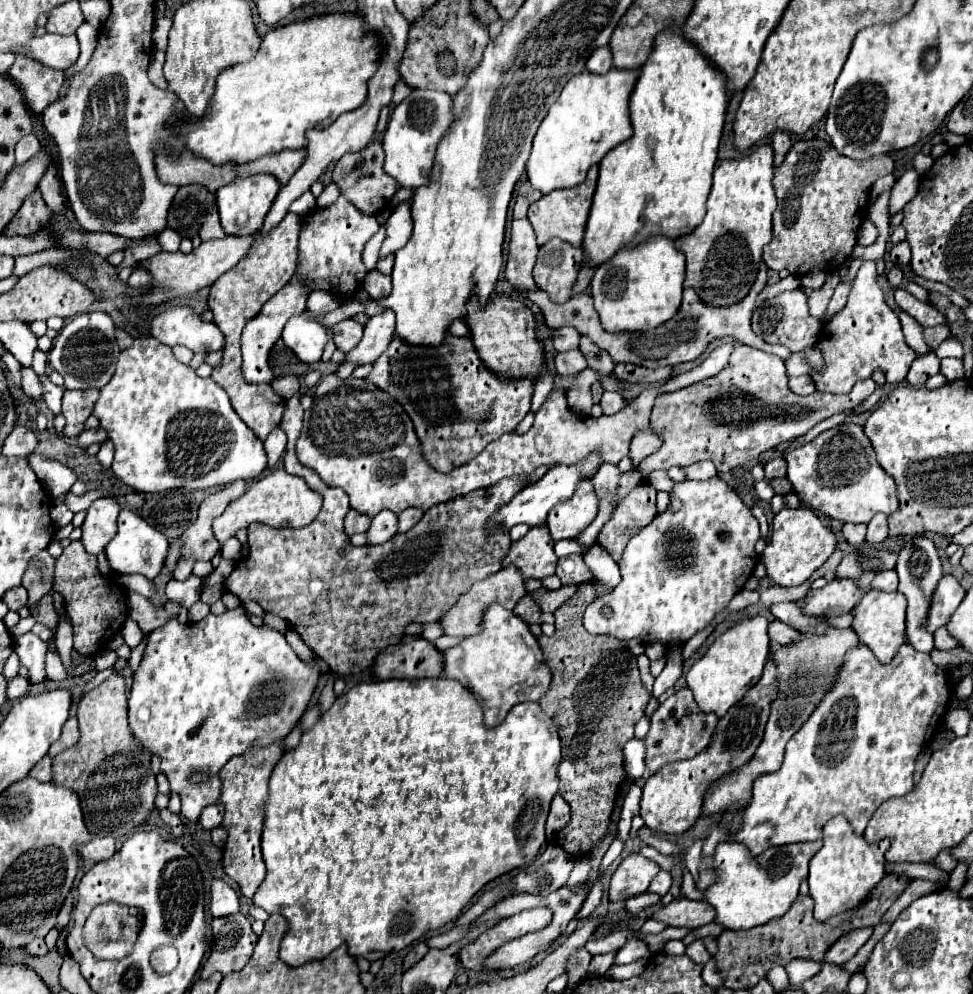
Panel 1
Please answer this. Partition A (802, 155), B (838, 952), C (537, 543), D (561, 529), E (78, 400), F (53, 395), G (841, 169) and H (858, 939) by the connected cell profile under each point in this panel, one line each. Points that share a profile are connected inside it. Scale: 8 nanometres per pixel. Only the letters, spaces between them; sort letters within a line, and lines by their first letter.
A G
B H
C
D
E
F

